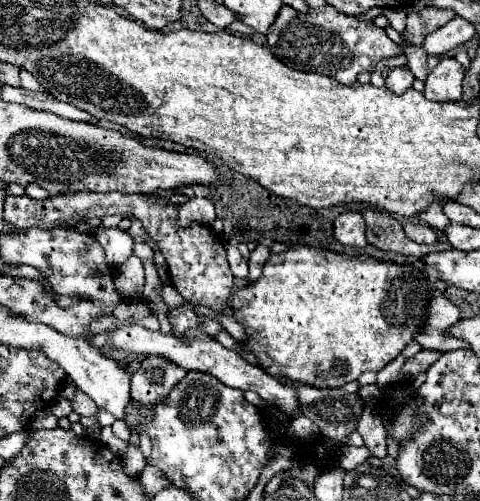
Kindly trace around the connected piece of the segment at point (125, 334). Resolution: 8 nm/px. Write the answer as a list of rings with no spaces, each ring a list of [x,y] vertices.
[[[134,324],[134,326],[124,326],[124,328],[116,330],[112,334],[108,346],[130,352],[130,354],[136,352],[138,356],[150,356],[150,354],[152,356],[164,356],[166,360],[172,360],[176,366],[180,366],[184,370],[198,370],[198,372],[204,372],[204,374],[218,378],[226,386],[232,386],[232,388],[238,388],[238,390],[252,390],[252,392],[260,394],[266,402],[276,404],[280,410],[284,410],[292,418],[294,418],[294,412],[300,410],[294,388],[280,384],[274,376],[266,374],[260,366],[246,362],[236,350],[224,348],[212,336],[200,336],[200,332],[188,332],[188,340],[180,340],[180,336],[176,338],[176,336],[172,336],[172,332],[168,332],[168,334],[152,332],[152,330],[146,330],[146,328]]]

